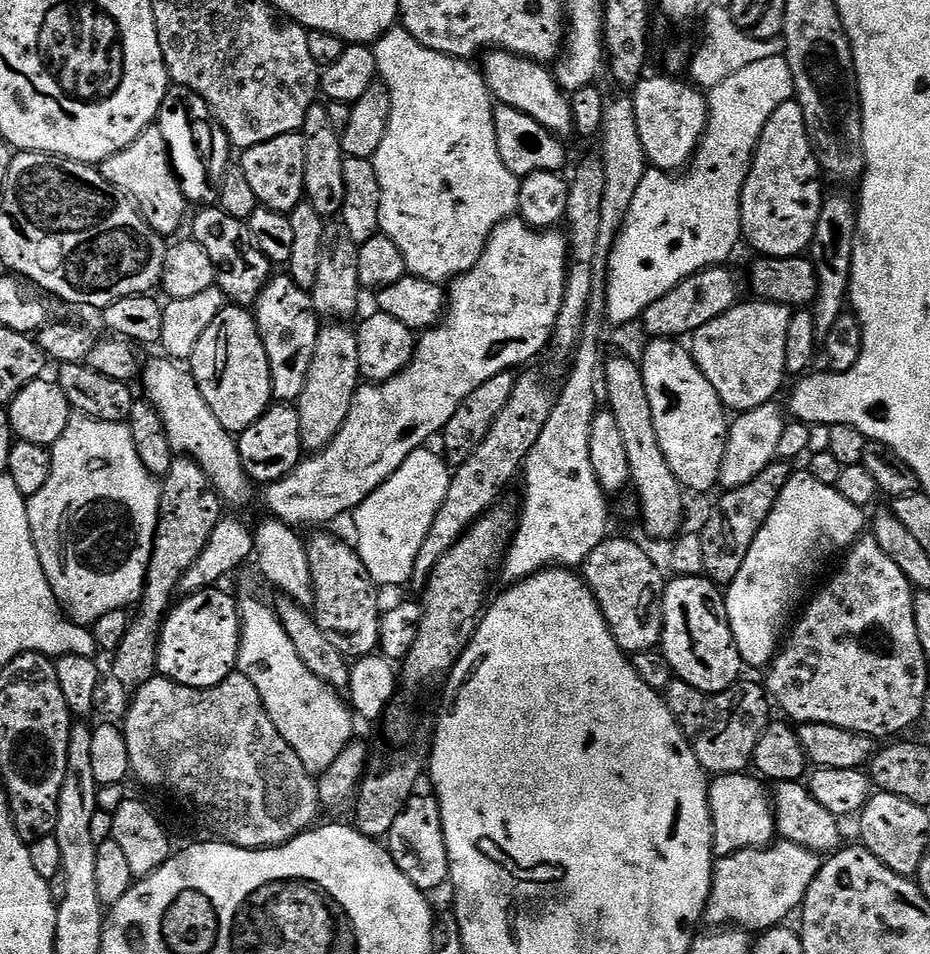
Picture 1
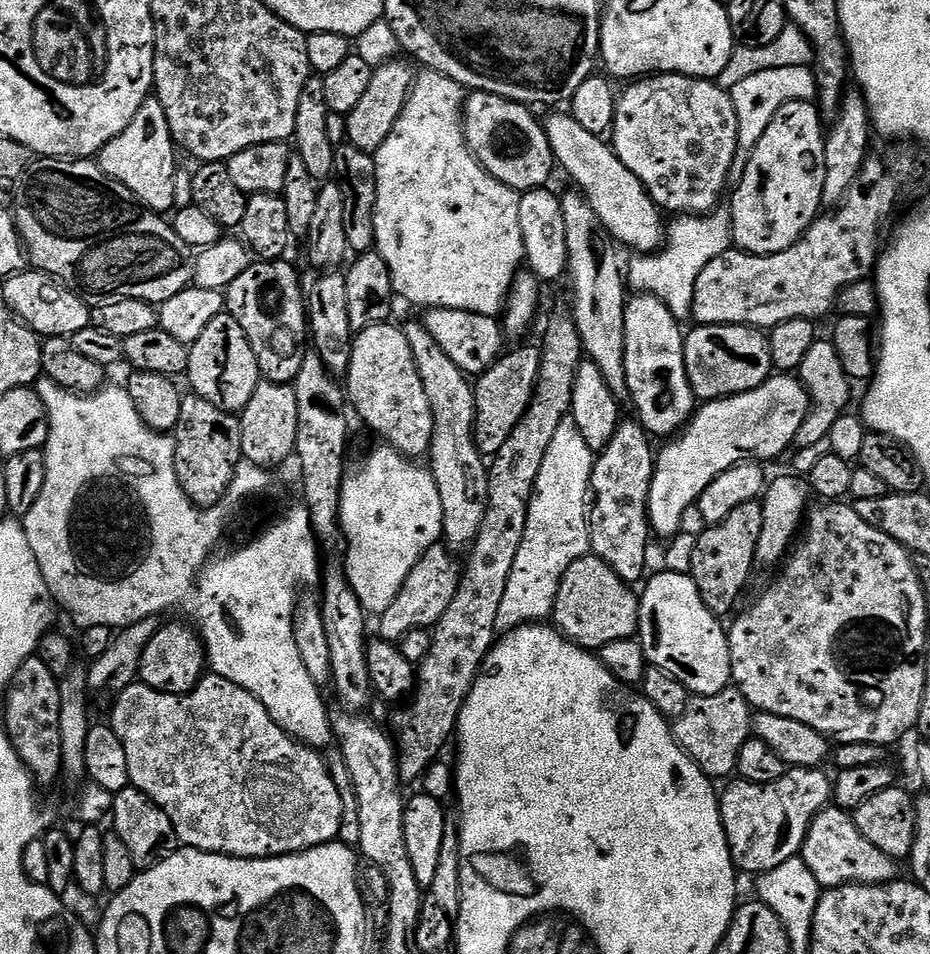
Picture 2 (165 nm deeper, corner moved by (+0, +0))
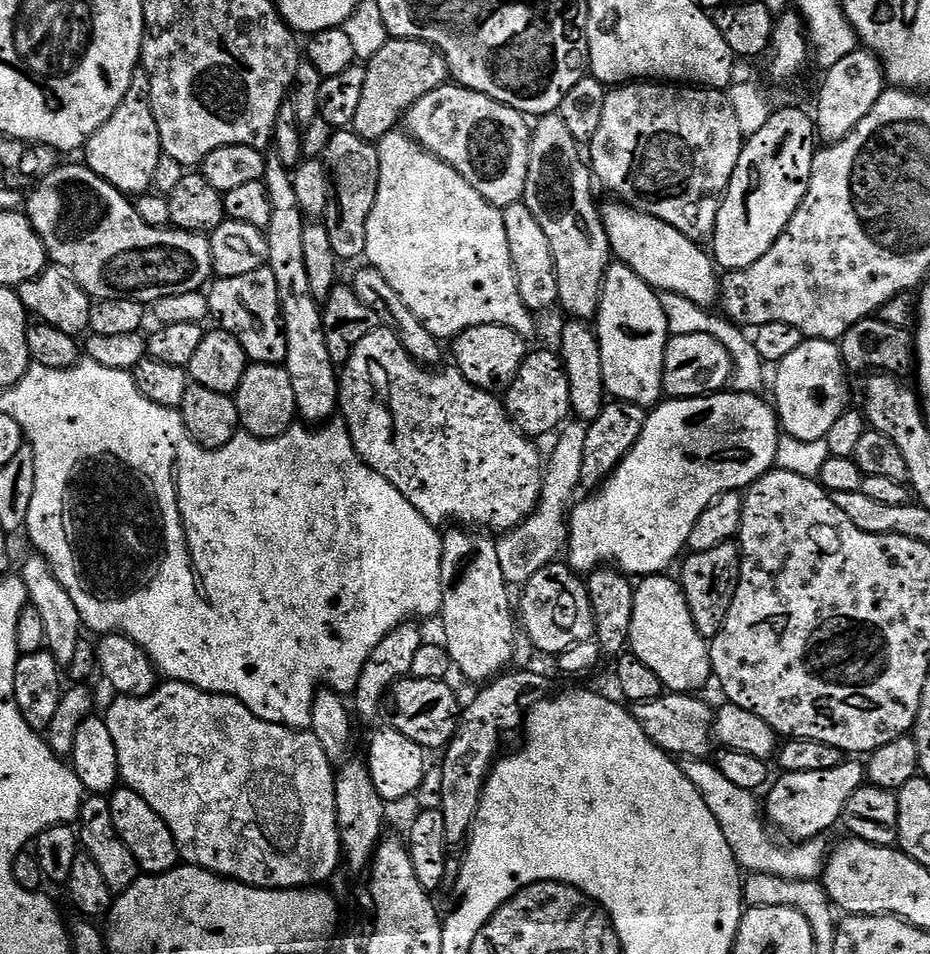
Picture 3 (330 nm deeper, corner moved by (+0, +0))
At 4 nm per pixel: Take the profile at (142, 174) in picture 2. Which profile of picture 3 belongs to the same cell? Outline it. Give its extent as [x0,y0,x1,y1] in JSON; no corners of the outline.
[82,70,162,198]

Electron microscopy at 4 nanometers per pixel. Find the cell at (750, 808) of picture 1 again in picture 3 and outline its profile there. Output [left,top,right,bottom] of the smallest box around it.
[766,758,866,842]

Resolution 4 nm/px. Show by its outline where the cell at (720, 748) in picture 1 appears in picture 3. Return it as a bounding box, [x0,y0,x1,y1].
[631,694,714,760]

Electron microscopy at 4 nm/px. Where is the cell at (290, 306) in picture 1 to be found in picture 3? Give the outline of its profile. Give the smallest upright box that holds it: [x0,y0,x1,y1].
[206,266,286,365]

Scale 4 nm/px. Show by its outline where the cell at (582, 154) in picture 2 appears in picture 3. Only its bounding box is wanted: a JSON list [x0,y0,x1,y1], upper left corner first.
[600,202,720,309]

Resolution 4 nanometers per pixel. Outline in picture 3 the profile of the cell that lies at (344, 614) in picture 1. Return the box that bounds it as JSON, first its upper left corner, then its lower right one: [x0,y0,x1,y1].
[382,678,462,750]

